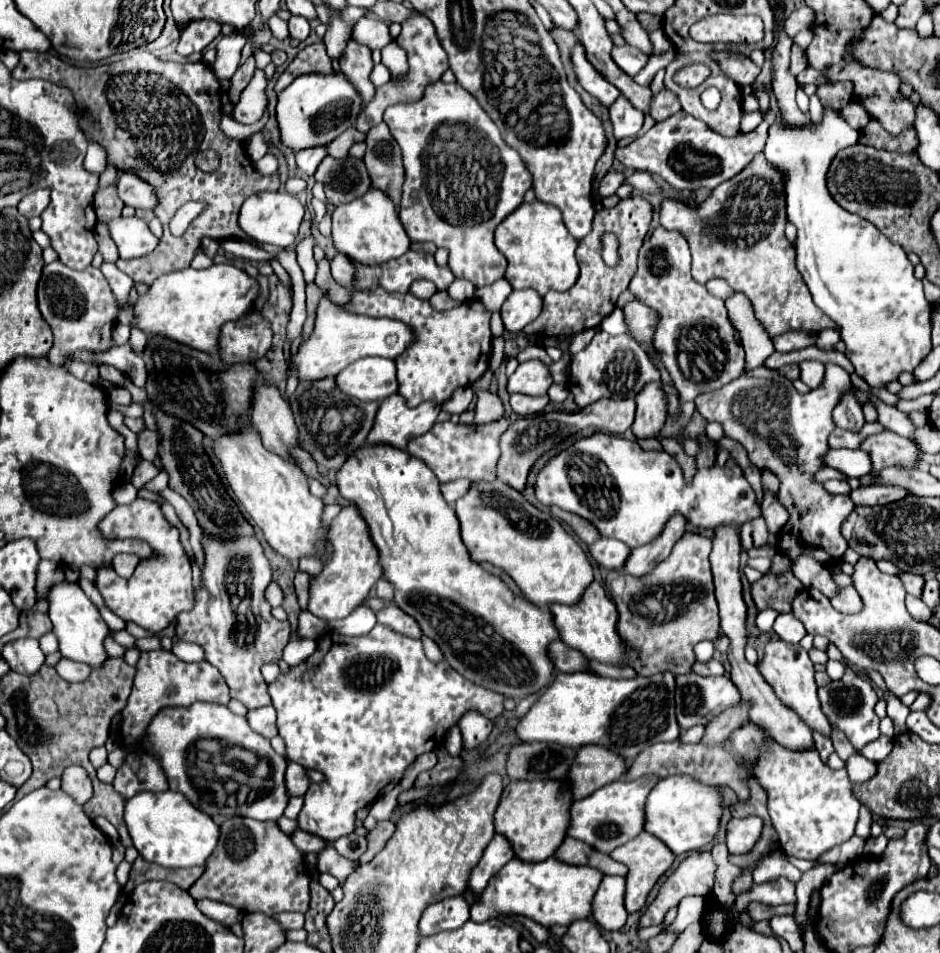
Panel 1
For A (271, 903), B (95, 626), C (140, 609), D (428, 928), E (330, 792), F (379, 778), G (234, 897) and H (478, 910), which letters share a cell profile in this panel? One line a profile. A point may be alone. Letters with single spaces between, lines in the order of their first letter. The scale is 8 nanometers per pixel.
A G
B
C
D
E F
H

